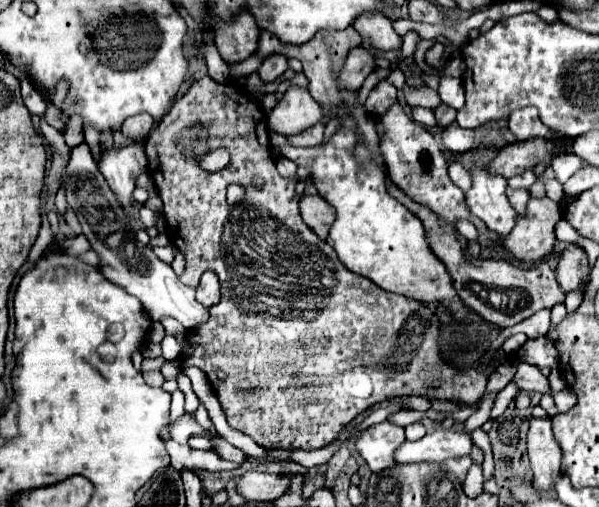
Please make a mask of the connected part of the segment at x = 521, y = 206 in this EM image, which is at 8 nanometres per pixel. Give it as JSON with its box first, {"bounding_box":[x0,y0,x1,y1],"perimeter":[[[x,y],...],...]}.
{"bounding_box":[506,186,529,214],"perimeter":[[[507,186],[506,194],[515,211],[518,214],[525,214],[527,201],[529,200],[529,192],[524,189],[514,190]]]}

